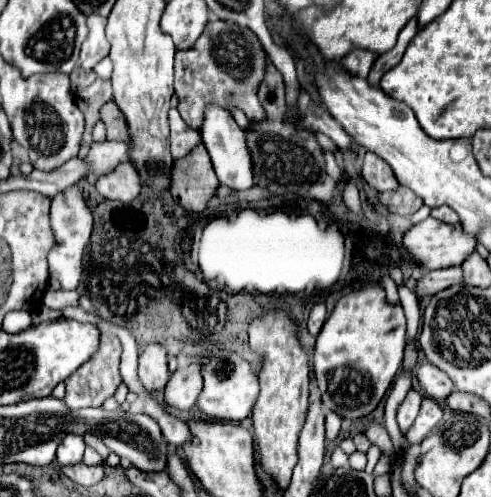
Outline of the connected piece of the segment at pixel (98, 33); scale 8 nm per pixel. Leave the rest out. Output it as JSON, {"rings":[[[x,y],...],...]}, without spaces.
{"rings":[[[89,16],[87,18],[89,34],[81,48],[81,68],[91,70],[99,60],[109,54],[109,40],[105,36],[105,18],[103,16]]]}

